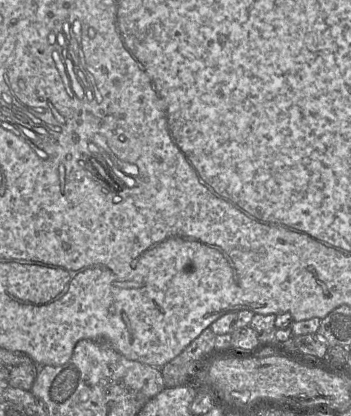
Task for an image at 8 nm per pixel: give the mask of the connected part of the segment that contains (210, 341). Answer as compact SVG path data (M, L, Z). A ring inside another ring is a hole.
M210 327L205 328L178 356L161 368L165 387L184 385L196 360L215 347L216 334Z

